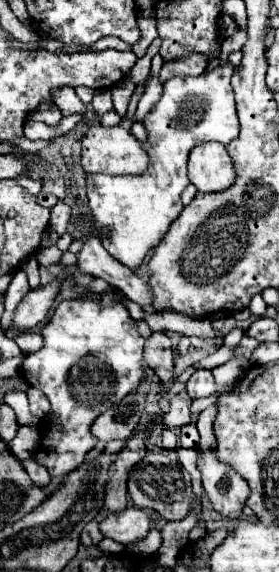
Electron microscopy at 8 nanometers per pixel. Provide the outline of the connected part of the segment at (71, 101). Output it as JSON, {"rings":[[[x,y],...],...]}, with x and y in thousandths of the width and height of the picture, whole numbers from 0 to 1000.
{"rings":[[[258,152],[215,156],[201,163],[194,180],[208,184],[208,191],[222,194],[229,205],[244,205],[244,201],[308,201],[308,194],[315,194],[315,184],[287,177],[287,170],[265,163]]]}

